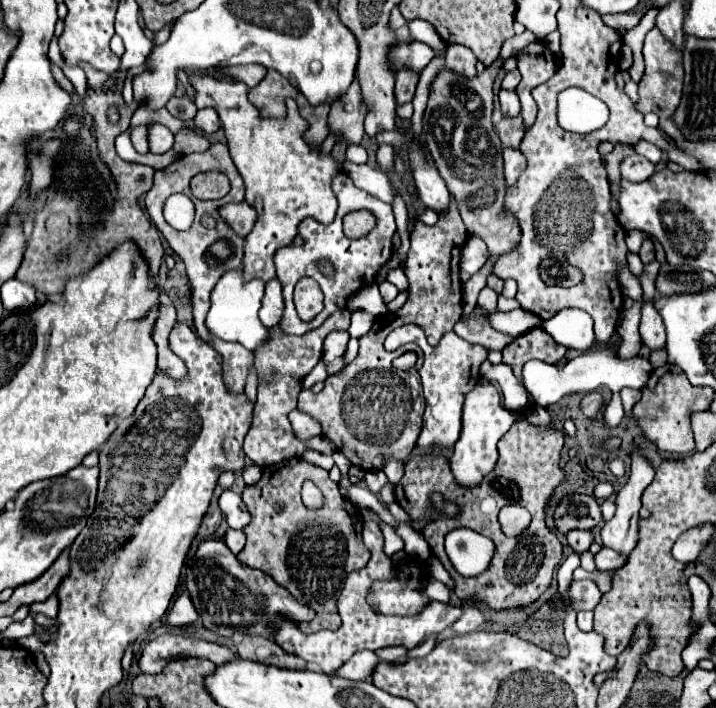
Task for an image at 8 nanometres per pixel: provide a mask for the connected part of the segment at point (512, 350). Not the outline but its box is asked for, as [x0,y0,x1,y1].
[502,330,566,374]

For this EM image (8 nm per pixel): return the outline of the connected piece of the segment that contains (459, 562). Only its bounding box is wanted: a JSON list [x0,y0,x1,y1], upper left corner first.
[446,528,494,578]

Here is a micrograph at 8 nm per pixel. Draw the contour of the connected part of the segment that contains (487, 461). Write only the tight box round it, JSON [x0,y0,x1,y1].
[450,380,518,488]

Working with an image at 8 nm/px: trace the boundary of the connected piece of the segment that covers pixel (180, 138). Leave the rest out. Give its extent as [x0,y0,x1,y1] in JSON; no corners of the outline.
[174,128,210,154]

